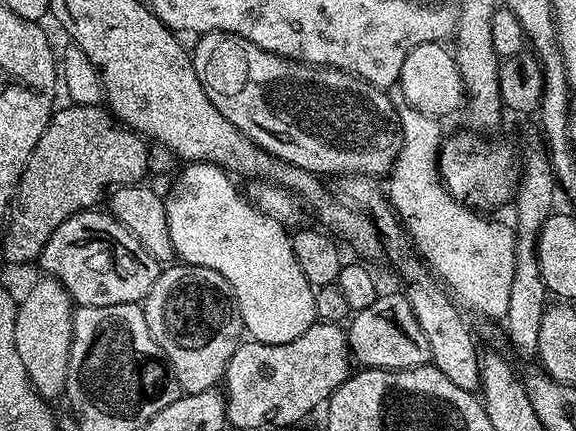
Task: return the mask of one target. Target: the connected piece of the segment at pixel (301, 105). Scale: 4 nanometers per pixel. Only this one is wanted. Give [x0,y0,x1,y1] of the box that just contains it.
[197,32,401,178]

